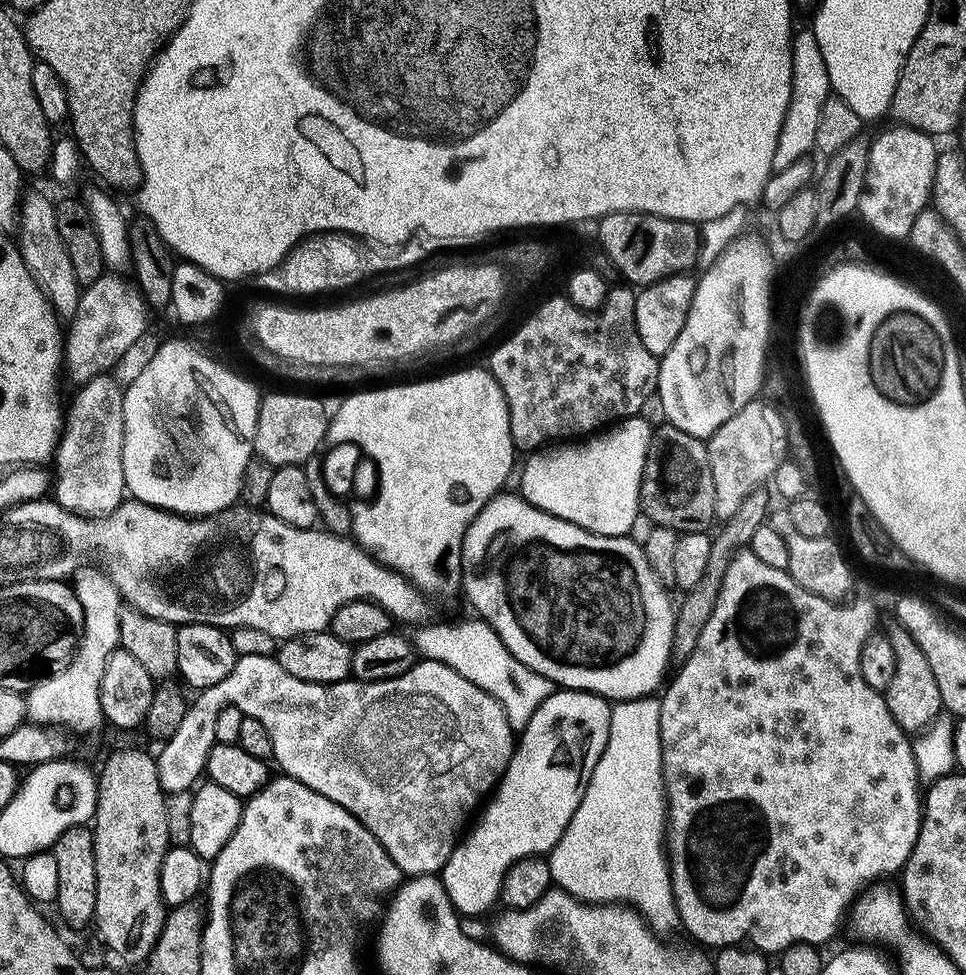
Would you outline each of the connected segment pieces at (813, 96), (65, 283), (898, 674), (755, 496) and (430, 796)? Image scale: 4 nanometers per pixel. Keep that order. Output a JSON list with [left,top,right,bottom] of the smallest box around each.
[[773,30,831,173],[18,192,82,318],[882,622,941,734],[672,487,770,662],[160,654,514,878]]

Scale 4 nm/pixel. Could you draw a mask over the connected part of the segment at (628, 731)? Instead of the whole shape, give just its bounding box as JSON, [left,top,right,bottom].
[547,695,680,934]

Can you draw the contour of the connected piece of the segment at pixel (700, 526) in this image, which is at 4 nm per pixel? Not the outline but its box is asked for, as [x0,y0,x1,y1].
[640,423,715,532]

